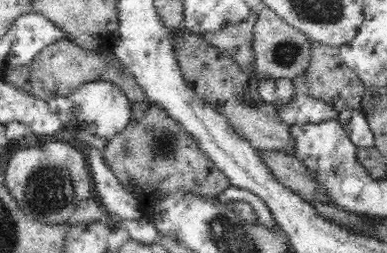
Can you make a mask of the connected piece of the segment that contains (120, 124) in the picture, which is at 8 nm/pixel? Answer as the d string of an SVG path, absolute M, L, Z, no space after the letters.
M87 82L75 89L69 97L74 105L73 121L78 126L78 132L86 132L100 138L111 139L122 132L131 121L133 103L118 86L111 82Z

